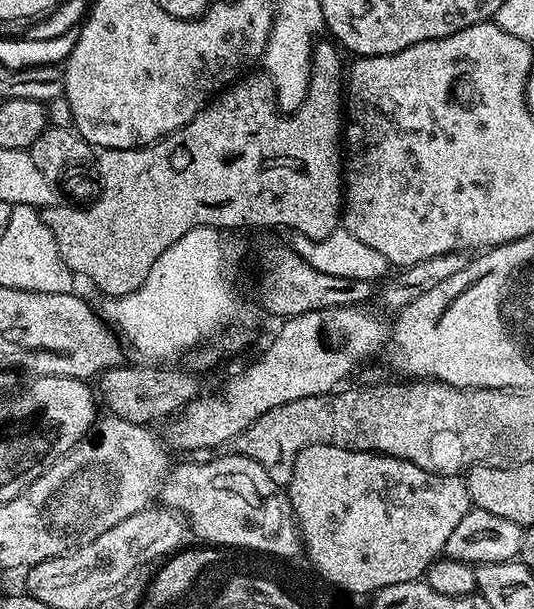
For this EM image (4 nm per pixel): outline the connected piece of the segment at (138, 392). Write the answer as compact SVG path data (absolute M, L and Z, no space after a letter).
M137 365L141 367L108 367L95 379L95 395L109 415L123 421L148 424L149 419L166 420L180 412L186 403L202 394L203 387L196 374L188 369L168 371L165 365Z

